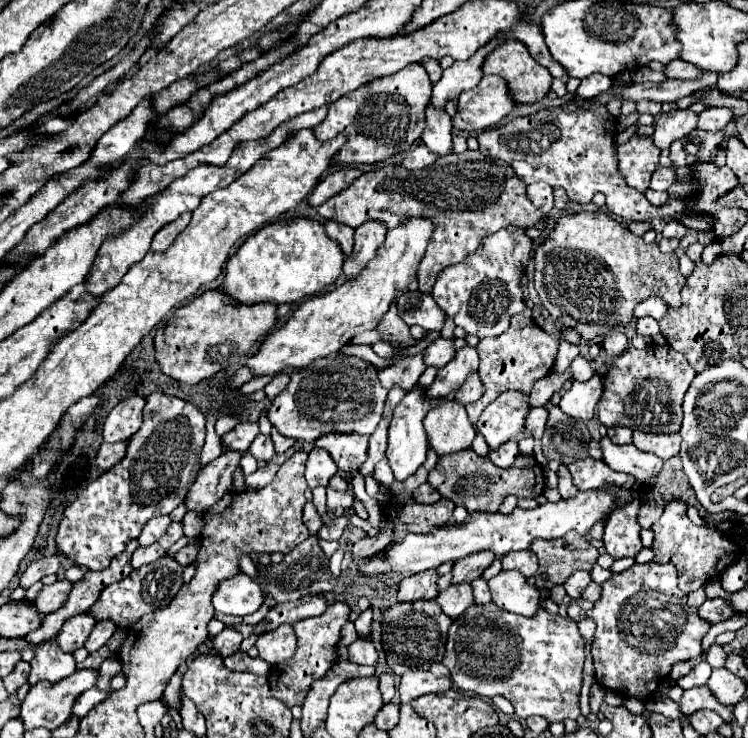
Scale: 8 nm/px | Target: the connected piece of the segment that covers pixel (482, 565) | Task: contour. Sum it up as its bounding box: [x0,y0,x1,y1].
[452,550,494,582]

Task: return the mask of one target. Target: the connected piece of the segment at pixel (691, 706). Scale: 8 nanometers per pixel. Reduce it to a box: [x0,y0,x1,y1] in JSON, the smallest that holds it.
[678,686,732,718]

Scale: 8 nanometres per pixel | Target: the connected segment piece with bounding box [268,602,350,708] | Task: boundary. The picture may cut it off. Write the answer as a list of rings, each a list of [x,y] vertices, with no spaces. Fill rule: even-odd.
[[[334,602],[326,608],[324,614],[320,614],[316,618],[306,618],[306,620],[300,620],[294,624],[294,630],[298,636],[296,654],[290,660],[286,660],[284,664],[274,666],[268,676],[274,698],[282,700],[288,708],[304,702],[304,696],[310,690],[310,684],[314,680],[322,678],[336,664],[336,644],[340,640],[342,626],[348,622],[348,612],[350,612],[350,606],[346,602]]]

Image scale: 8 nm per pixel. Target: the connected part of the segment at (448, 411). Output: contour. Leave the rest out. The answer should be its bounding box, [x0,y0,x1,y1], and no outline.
[424,400,476,456]

